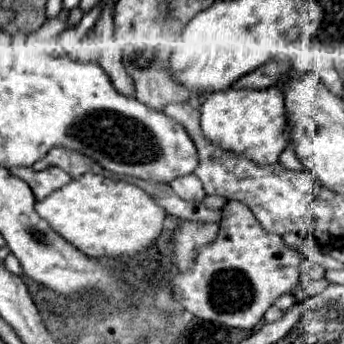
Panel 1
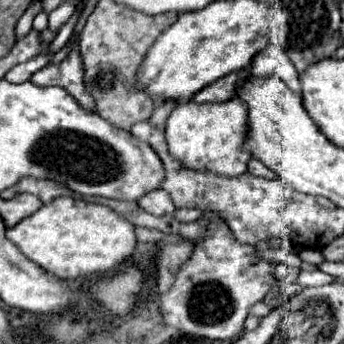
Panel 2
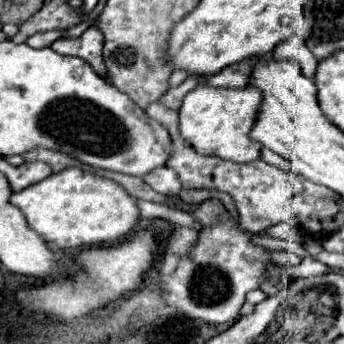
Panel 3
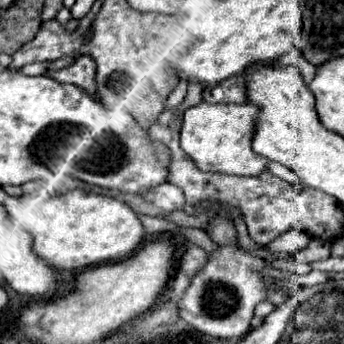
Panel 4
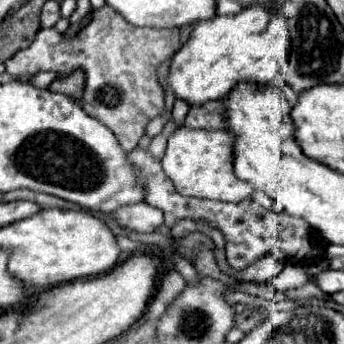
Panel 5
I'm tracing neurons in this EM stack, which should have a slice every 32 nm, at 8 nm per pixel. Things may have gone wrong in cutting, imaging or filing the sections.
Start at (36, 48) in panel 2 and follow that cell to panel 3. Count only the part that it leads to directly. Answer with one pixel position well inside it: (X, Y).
(56, 14)

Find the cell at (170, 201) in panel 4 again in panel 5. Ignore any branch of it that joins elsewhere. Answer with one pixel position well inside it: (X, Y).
(144, 219)

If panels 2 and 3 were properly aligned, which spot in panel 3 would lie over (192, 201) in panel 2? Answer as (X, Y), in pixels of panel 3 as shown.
(200, 182)

